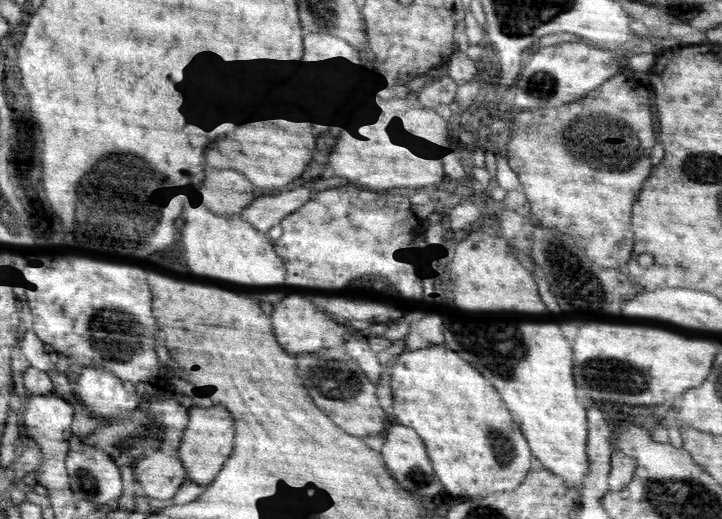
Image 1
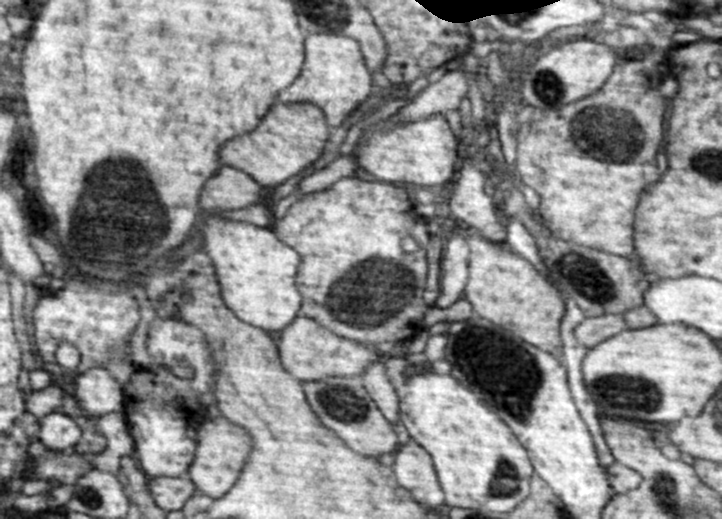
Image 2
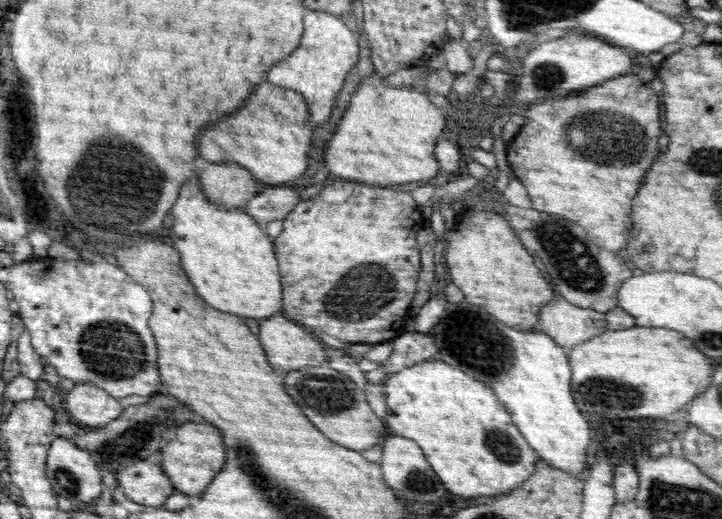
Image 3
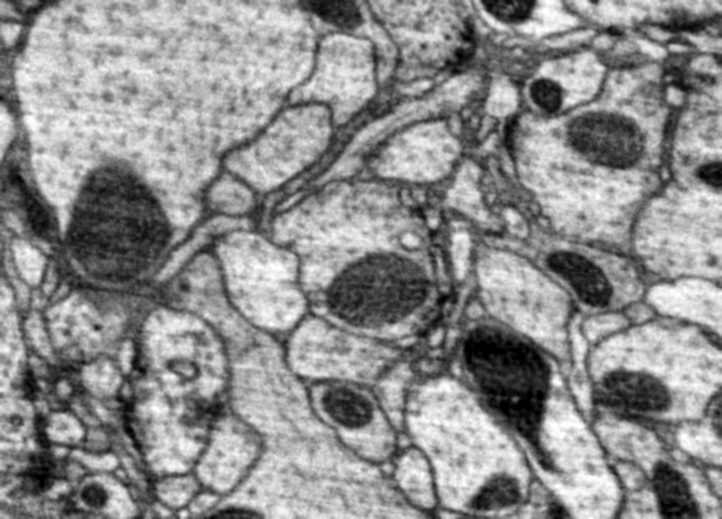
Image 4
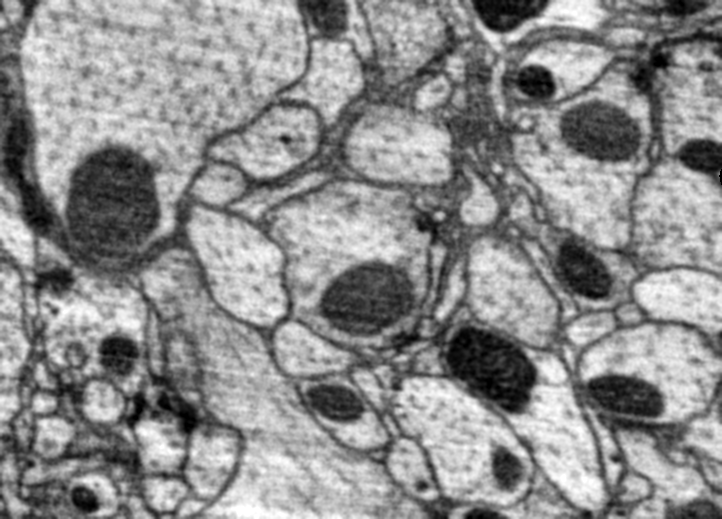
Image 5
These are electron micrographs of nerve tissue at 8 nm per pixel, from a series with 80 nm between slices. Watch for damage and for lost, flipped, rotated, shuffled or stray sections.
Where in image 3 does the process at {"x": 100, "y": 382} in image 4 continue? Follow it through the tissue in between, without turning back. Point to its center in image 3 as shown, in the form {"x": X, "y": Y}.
{"x": 90, "y": 405}

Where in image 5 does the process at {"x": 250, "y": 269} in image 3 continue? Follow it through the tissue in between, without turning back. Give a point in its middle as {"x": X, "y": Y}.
{"x": 243, "y": 272}

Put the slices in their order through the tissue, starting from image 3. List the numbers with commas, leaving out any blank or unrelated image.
3, 1, 5, 2, 4

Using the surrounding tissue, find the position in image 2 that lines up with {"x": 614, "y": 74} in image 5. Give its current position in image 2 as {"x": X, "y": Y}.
{"x": 621, "y": 75}

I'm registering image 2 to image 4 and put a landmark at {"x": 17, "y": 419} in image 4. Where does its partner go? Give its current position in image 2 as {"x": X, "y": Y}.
{"x": 15, "y": 423}

